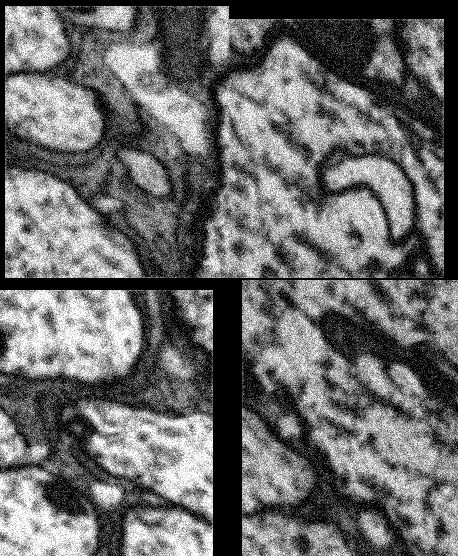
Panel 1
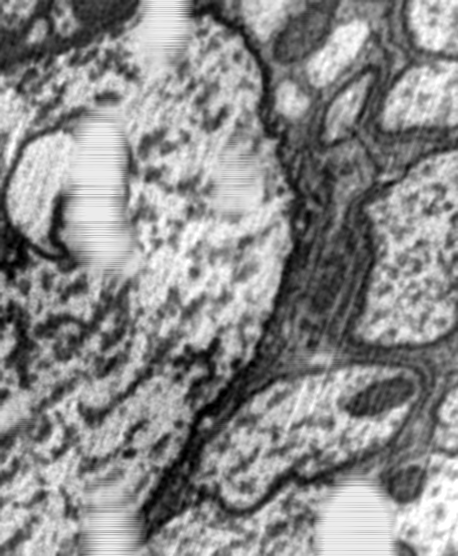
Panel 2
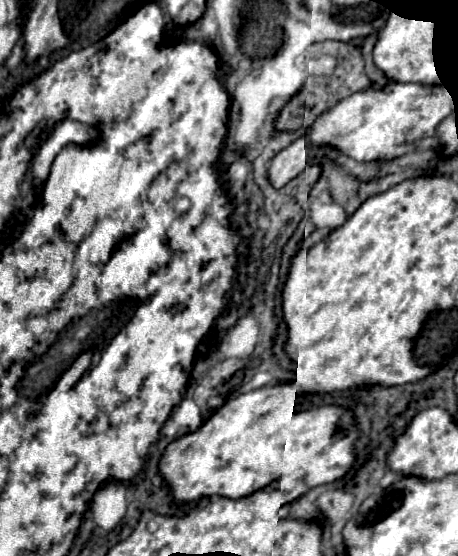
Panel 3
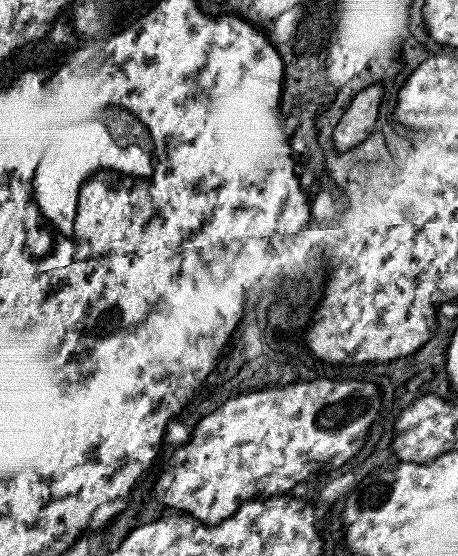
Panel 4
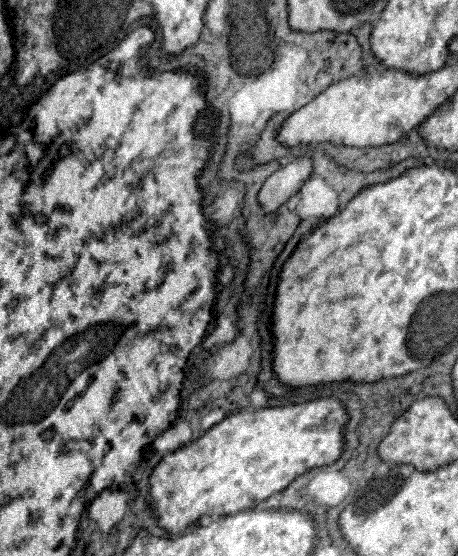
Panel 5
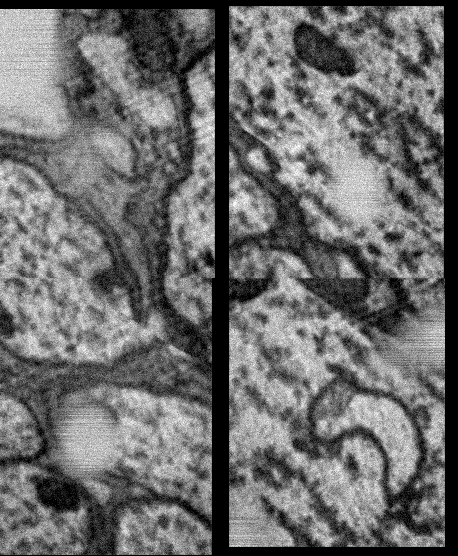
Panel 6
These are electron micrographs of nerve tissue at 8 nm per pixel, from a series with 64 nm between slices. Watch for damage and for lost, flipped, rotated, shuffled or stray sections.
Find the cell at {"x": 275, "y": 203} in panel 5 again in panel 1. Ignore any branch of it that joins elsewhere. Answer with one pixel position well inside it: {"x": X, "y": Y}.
{"x": 145, "y": 170}

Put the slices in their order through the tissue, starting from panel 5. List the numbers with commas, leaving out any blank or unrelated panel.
5, 3, 1, 6, 4, 2

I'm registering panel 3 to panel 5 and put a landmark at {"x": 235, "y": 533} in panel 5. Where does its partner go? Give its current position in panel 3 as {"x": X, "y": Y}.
{"x": 237, "y": 517}

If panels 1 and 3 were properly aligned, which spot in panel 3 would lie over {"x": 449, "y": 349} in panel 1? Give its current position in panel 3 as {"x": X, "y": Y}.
{"x": 34, "y": 335}

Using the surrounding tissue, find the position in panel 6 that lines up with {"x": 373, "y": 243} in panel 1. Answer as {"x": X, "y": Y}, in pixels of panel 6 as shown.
{"x": 374, "y": 482}

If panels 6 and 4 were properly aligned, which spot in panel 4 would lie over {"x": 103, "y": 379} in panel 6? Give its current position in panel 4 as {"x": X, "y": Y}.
{"x": 322, "y": 383}

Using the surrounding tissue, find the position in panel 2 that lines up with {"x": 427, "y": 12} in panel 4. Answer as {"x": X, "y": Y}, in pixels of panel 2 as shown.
{"x": 400, "y": 22}

